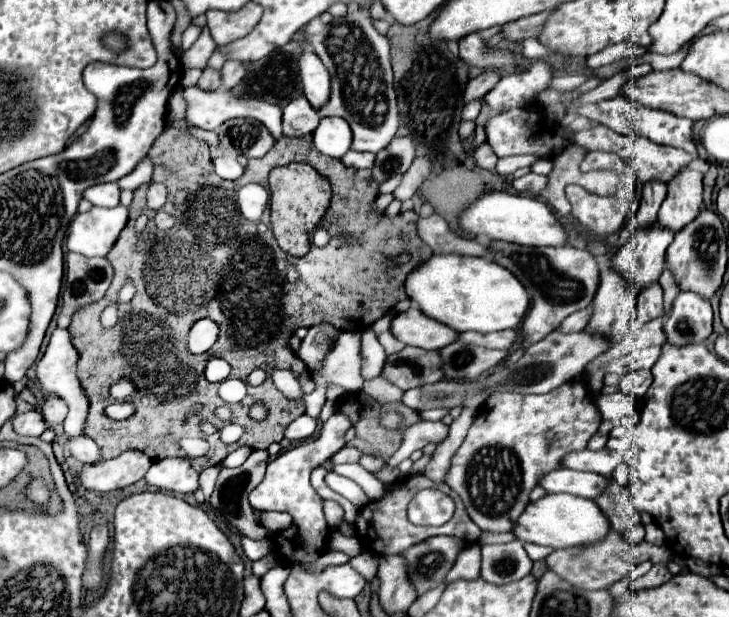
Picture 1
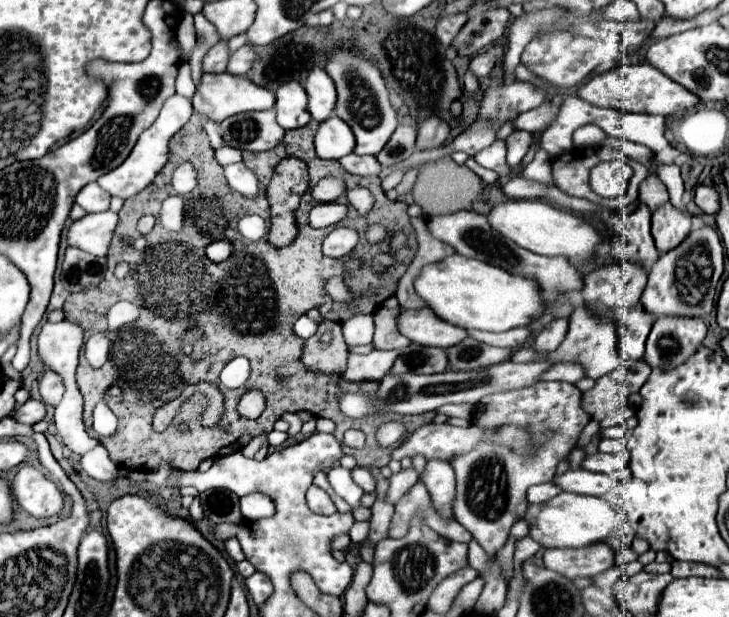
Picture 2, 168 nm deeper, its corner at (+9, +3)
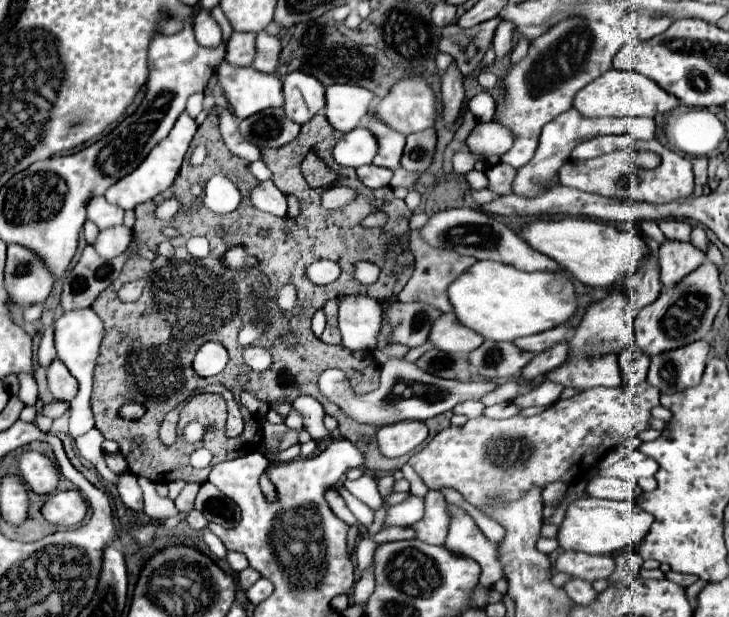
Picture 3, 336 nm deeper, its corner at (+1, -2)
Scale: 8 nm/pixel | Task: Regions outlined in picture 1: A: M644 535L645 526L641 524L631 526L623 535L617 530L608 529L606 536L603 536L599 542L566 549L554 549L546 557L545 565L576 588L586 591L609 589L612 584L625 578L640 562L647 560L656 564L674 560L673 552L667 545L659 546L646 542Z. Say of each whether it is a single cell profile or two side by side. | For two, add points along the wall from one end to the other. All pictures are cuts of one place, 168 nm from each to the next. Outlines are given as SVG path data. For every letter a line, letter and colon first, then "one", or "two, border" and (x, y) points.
A: two, border (623, 534), (628, 541), (634, 544), (643, 540)

